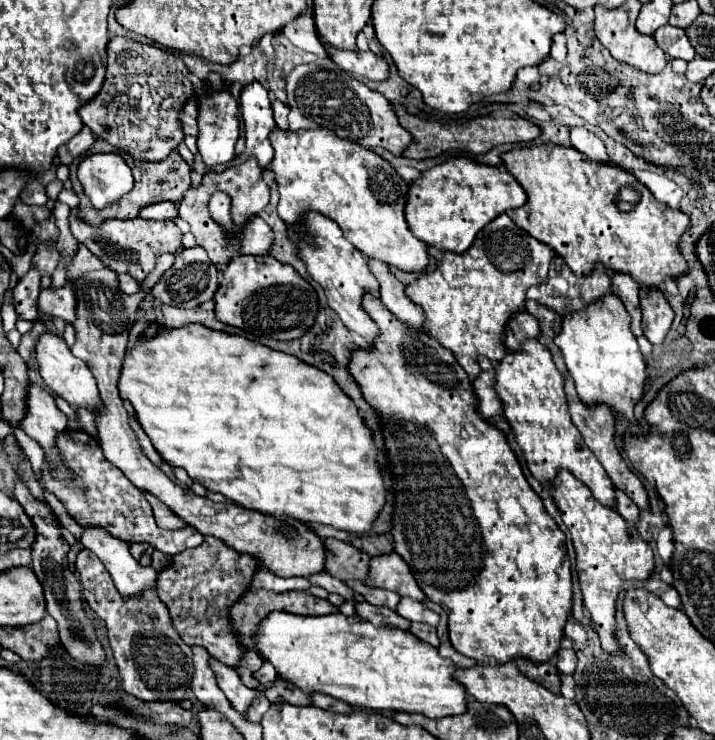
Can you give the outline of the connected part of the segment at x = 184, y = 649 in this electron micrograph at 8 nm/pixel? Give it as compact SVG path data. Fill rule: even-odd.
M83 548L77 554L75 570L79 574L83 596L91 610L105 620L107 638L119 666L121 688L139 700L183 700L191 686L193 652L175 632L167 606L159 600L157 590L149 588L143 596L119 596L111 574L105 572L99 558Z

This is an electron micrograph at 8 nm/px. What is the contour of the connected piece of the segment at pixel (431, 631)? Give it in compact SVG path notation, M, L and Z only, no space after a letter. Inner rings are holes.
M411 624L409 632L413 632L419 640L431 644L433 648L439 648L439 638L437 638L437 632L433 626L427 626L427 624Z

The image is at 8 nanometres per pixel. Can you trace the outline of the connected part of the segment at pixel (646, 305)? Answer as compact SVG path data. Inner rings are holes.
M641 290L639 296L643 312L643 334L651 344L663 344L673 322L673 310L661 290Z

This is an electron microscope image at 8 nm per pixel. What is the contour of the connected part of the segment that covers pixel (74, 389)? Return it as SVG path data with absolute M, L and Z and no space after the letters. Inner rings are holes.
M45 332L37 342L35 354L37 354L41 378L45 380L45 384L49 386L51 392L61 396L75 408L85 408L91 412L99 412L103 408L103 402L99 400L99 392L95 388L95 378L91 376L91 370L87 368L87 364L83 364L83 360L79 360L71 354L69 346L65 344L65 340L61 336L57 336L53 332Z

